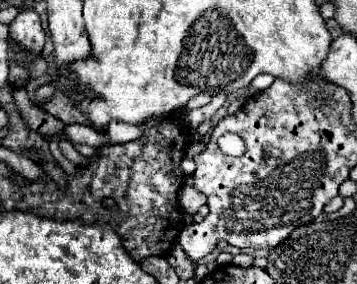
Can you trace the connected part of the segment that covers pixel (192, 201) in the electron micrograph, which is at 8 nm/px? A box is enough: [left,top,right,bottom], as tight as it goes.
[179,186,209,216]

